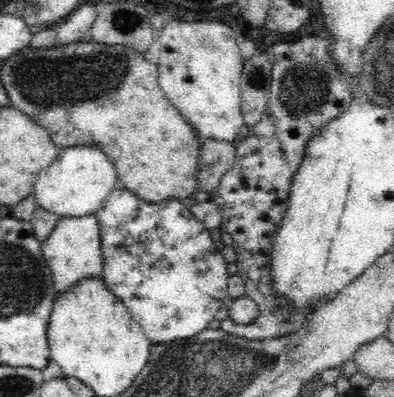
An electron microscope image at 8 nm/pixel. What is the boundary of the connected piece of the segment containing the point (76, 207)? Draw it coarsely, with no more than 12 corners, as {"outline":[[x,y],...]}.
{"outline":[[72,145],[38,173],[38,205],[95,213],[119,186],[96,145]]}

